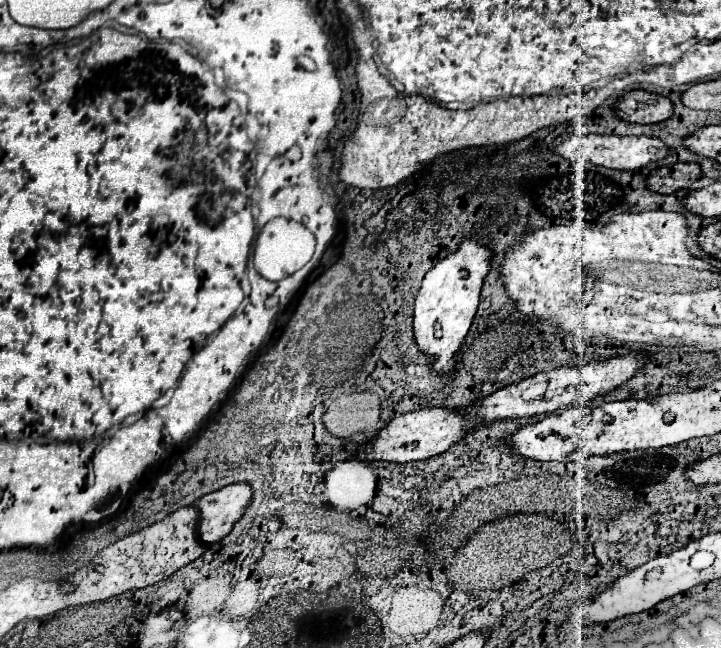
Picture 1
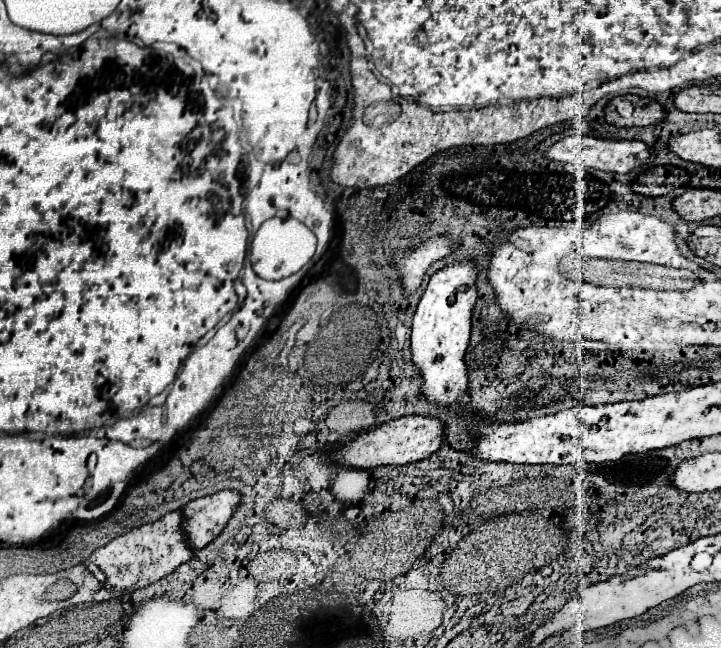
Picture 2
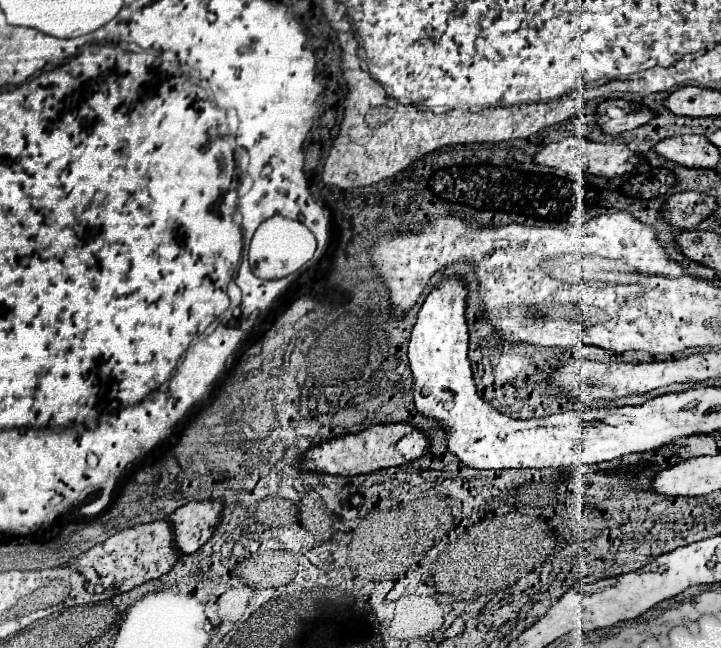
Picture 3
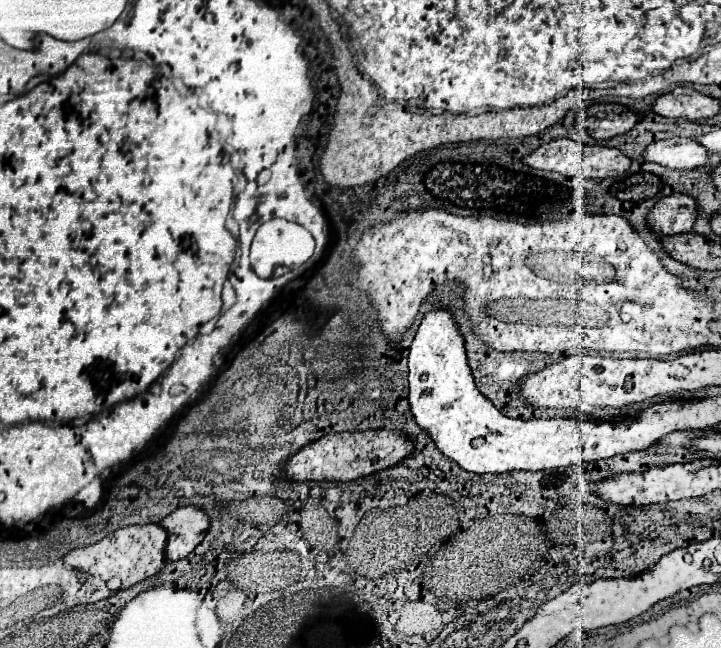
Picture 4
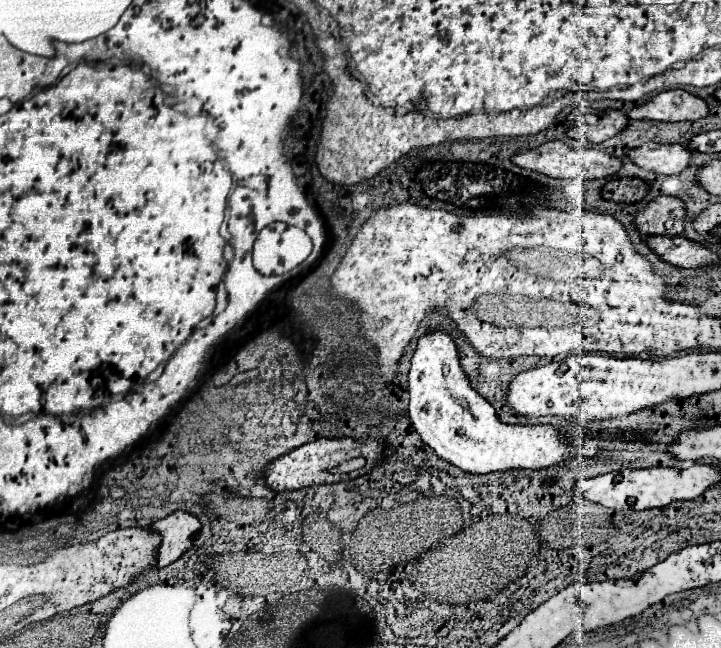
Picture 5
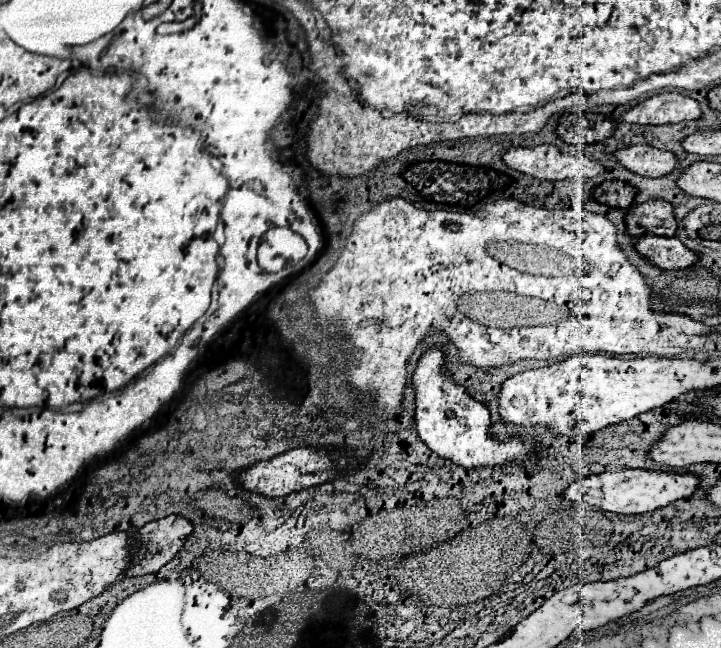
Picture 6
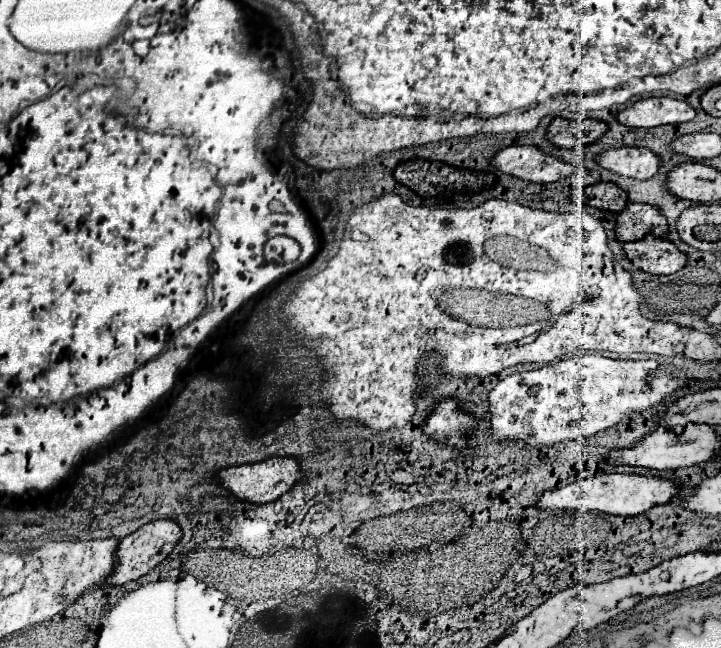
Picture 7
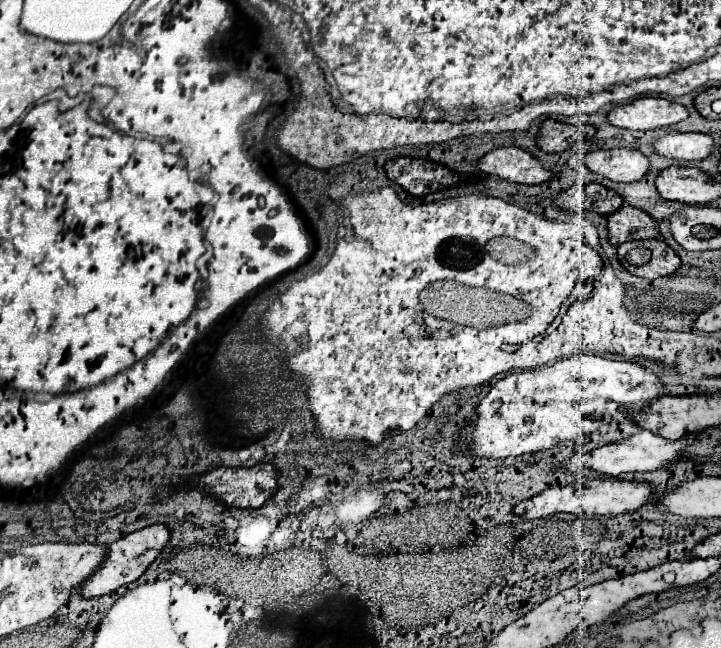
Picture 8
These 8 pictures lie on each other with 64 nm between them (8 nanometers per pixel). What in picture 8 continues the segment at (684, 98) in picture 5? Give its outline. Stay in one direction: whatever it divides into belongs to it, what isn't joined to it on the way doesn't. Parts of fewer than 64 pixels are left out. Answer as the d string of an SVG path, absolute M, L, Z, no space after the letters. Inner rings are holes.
M636 98L608 114L608 122L626 130L652 130L686 120L688 108L666 98Z

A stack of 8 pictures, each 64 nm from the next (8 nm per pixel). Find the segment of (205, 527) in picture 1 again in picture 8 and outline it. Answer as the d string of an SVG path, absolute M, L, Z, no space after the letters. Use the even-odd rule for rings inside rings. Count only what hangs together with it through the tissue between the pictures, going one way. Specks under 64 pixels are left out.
M152 524L148 528L140 528L116 542L112 542L108 546L108 560L104 562L104 568L100 568L100 572L96 572L96 576L90 576L90 580L86 580L82 584L82 596L84 598L96 598L102 594L110 594L116 588L130 584L134 580L138 580L144 570L158 558L158 554L166 548L166 544L170 542L172 532L166 524Z

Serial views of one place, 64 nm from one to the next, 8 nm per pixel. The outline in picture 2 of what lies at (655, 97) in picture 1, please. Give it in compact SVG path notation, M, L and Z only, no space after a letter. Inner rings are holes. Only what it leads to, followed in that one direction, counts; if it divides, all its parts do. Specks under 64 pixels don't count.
M632 94L630 102L634 104L634 112L630 118L620 116L614 102L608 106L606 116L610 116L610 120L616 126L650 126L650 124L664 120L664 116L666 116L666 112L658 100L650 100L650 98L642 98L642 96Z

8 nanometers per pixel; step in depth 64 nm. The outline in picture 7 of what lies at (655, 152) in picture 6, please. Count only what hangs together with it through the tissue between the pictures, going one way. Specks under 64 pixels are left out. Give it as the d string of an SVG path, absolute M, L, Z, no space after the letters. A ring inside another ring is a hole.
M622 146L616 150L608 150L598 158L598 162L616 174L638 180L652 178L662 166L662 158L658 154L638 146Z

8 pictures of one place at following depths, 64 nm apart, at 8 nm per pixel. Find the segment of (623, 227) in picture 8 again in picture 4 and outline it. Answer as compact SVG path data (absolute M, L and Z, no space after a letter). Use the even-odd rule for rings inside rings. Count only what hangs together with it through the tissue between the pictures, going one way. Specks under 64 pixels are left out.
M688 194L664 196L648 214L648 224L656 234L690 232L698 220L698 200Z

